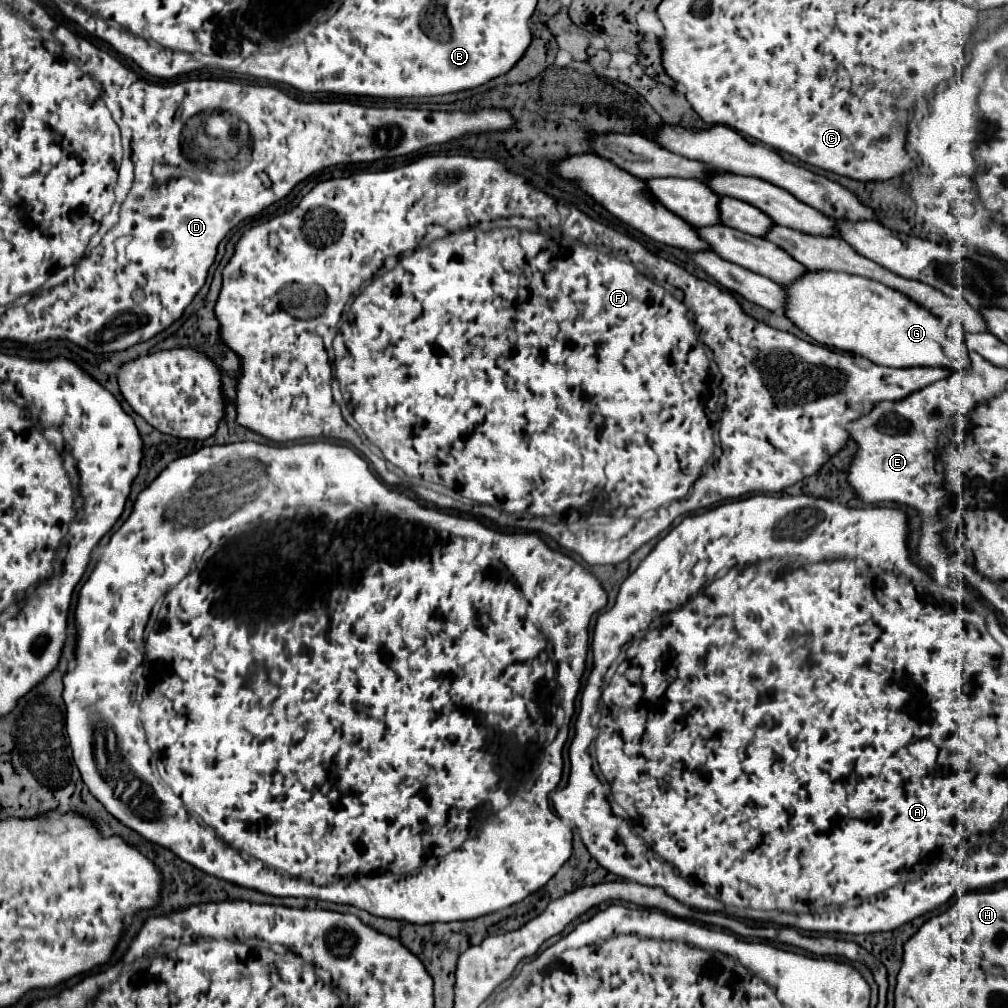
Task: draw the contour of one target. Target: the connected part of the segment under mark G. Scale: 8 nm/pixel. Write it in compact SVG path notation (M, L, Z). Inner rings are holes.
M811 271L797 283L785 285L785 289L785 315L821 345L859 353L885 367L943 367L953 371L971 367L961 323L943 323L927 309L917 307L907 295L879 281L833 271ZM951 331L957 331L957 339L951 337Z

